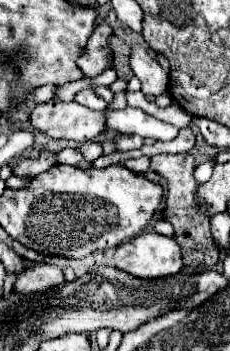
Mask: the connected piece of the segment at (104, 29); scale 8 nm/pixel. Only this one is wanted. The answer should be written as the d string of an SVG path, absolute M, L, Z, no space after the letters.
M105 22L95 26L87 46L83 48L83 54L77 58L77 66L83 70L85 76L97 76L107 68L109 52L111 52L107 38L111 36L111 32L113 32L111 26Z

